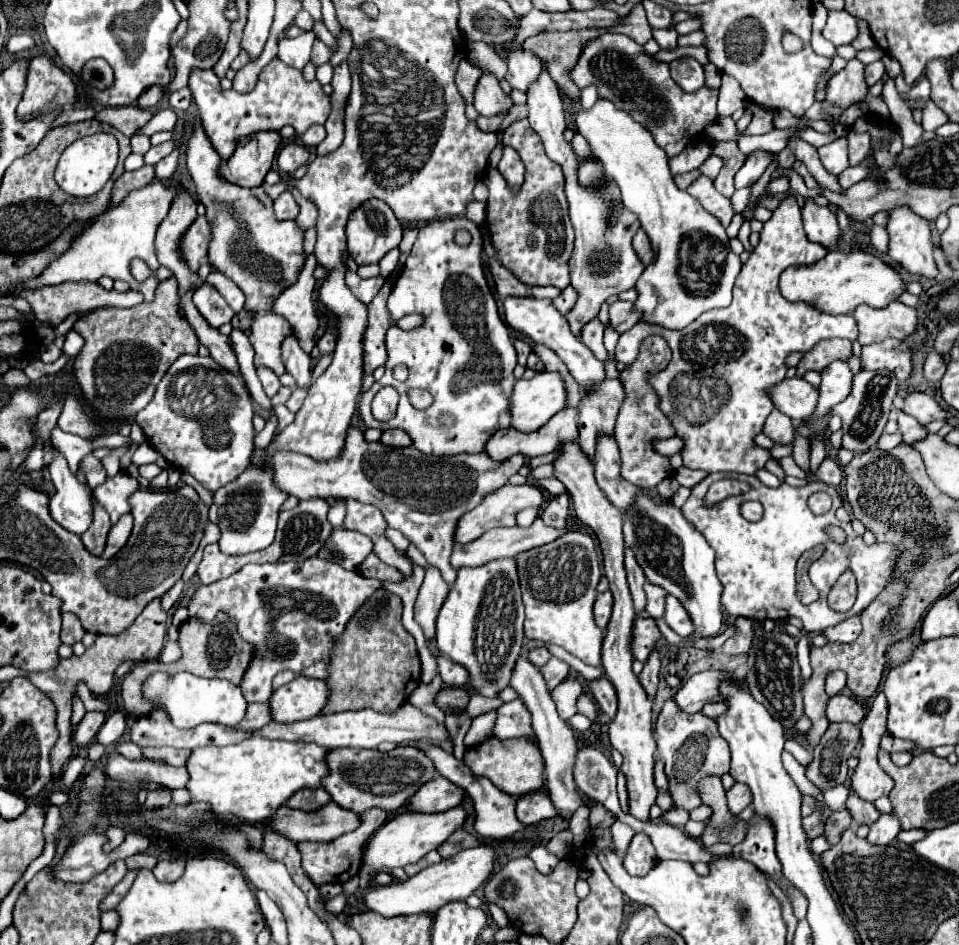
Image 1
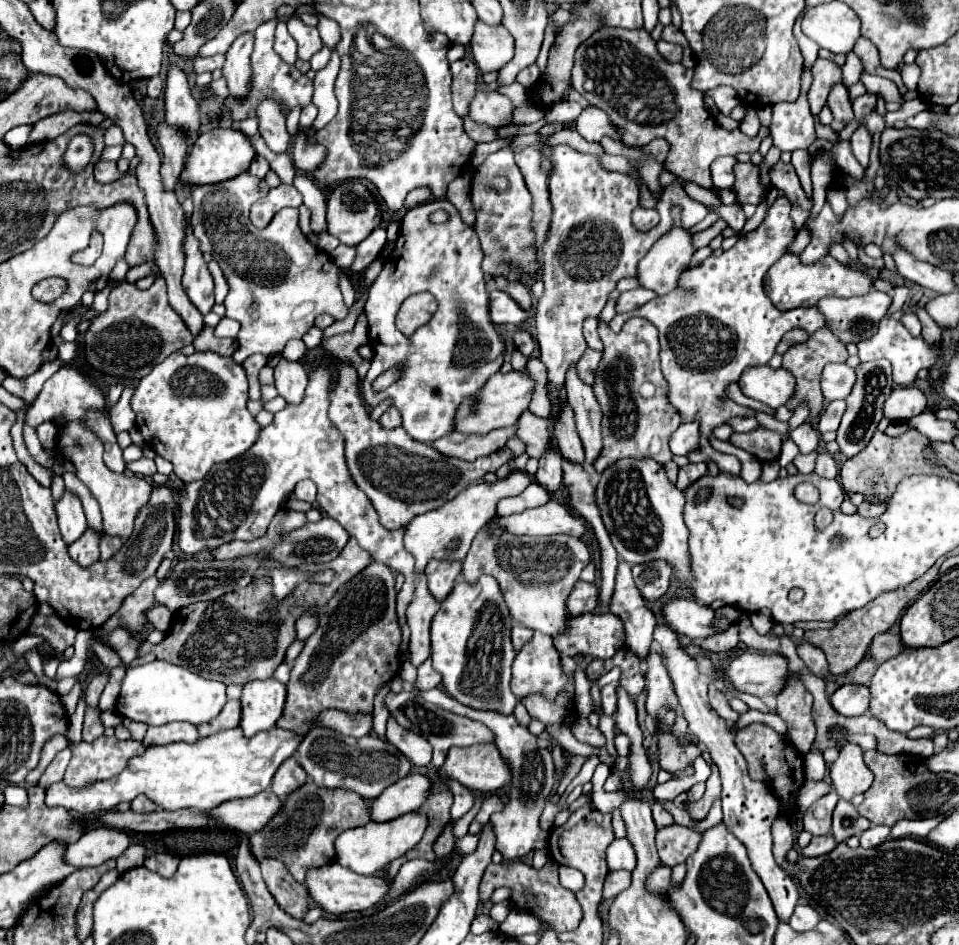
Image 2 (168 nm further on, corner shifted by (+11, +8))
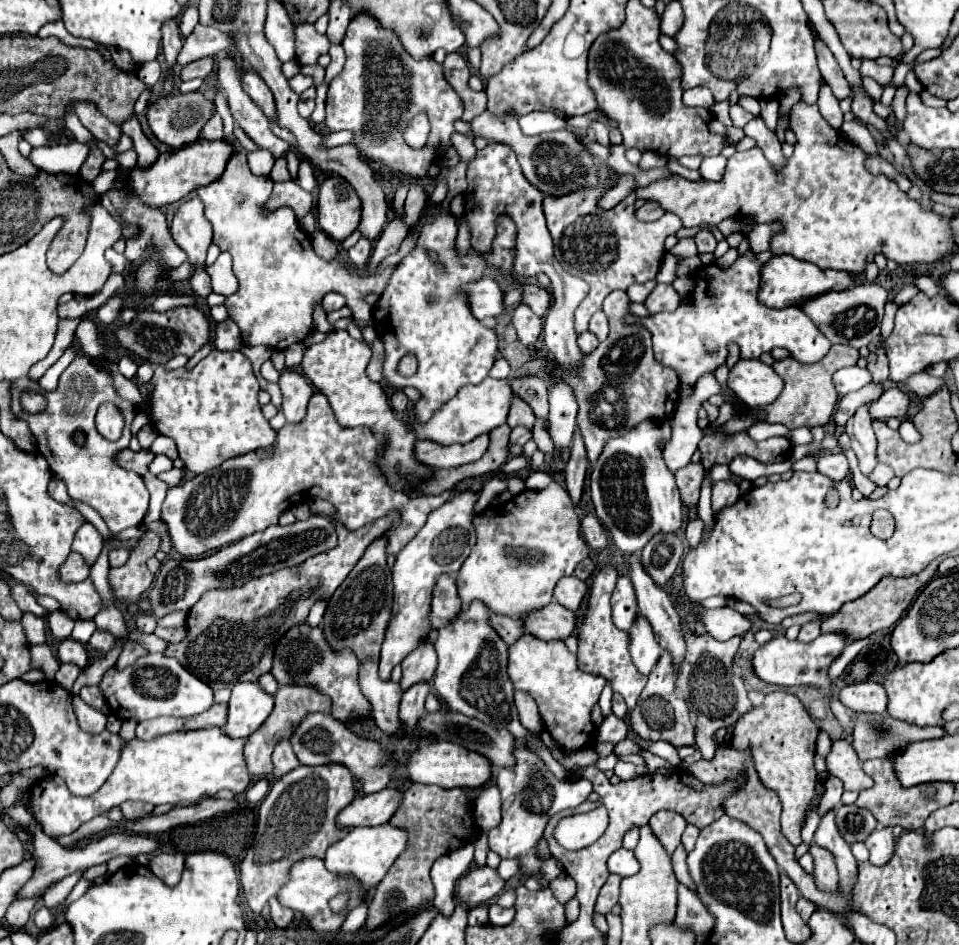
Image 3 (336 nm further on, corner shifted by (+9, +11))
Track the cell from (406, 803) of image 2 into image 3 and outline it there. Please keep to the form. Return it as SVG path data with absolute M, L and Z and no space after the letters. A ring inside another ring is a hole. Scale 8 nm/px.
M385 788L381 792L355 798L347 810L337 814L337 826L353 828L353 826L381 826L387 824L395 814L401 802L401 792L395 788Z

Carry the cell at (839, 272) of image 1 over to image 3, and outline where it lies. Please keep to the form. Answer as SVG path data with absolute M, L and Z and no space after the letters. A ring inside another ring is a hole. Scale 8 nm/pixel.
M773 256L769 262L761 266L757 300L767 308L799 306L805 298L813 298L829 290L845 290L851 284L853 284L853 276L841 270L821 270L819 266L813 266L811 262L801 262L793 256Z

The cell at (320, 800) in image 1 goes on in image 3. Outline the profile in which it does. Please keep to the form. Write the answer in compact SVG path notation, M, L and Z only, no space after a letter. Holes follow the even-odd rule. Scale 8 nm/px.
M289 740L277 742L275 752L273 752L273 764L275 764L275 770L273 770L275 776L283 776L283 774L287 774L287 772L291 772L293 768L299 766L297 756L293 754L293 748L291 748Z

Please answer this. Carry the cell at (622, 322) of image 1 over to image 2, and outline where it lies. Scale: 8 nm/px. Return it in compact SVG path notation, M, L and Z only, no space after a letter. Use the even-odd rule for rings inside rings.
M641 287L633 289L633 291L627 291L627 293L619 295L615 311L617 313L627 313L627 311L633 311L633 309L645 305L651 299L655 299L655 293L651 293L649 289L641 289Z

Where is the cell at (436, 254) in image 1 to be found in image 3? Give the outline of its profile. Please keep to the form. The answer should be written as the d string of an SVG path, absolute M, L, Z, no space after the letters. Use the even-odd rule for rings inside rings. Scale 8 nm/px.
M439 206L423 226L417 246L399 262L387 290L373 308L375 332L385 344L385 380L397 388L413 386L421 390L423 398L415 404L415 418L421 422L429 420L463 384L477 384L487 378L497 356L497 334L473 318L465 296L459 292L465 282L481 278L485 262L475 250L459 256L455 238L457 222ZM429 250L439 254L437 262L441 264L429 258ZM399 354L415 354L419 364L415 376L405 378L397 372Z

